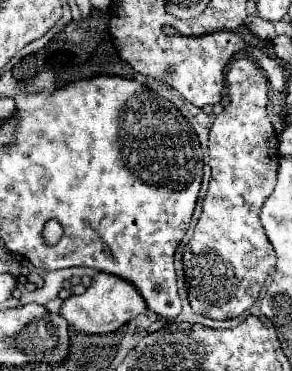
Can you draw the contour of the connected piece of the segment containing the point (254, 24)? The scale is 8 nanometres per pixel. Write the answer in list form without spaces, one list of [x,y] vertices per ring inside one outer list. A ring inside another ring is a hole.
[[[259,16],[247,18],[245,26],[247,26],[253,34],[257,34],[259,38],[275,38],[275,28],[273,28],[273,24],[271,24],[271,22],[265,22],[265,20],[259,18]]]

